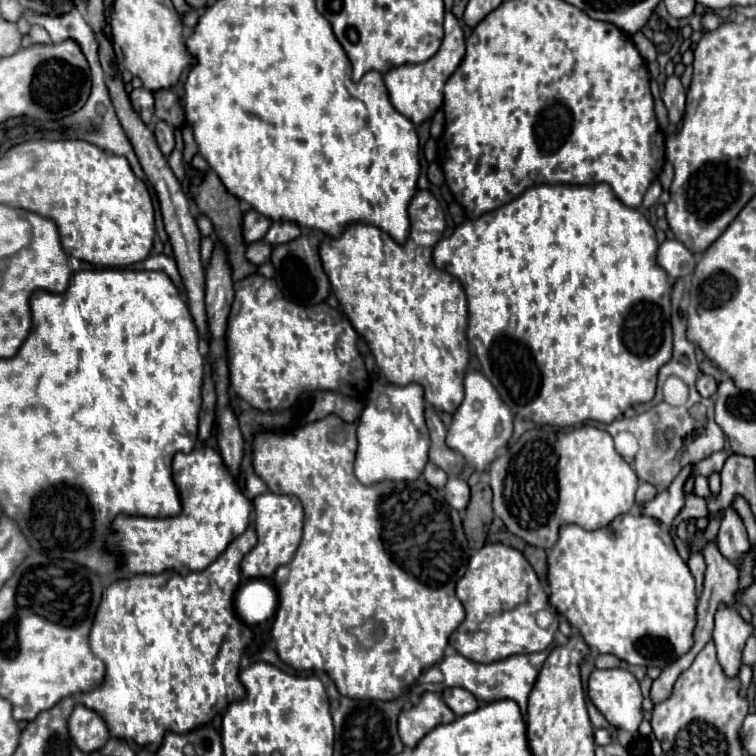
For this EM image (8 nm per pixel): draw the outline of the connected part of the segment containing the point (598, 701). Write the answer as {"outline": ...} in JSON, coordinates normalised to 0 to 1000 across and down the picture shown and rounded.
{"outline":[[[787,884],[779,897],[779,923],[790,934],[790,939],[803,950],[803,955],[811,963],[829,966],[835,971],[843,971],[845,958],[851,955],[851,918],[845,899],[824,884],[808,884],[808,886],[792,886]]]}

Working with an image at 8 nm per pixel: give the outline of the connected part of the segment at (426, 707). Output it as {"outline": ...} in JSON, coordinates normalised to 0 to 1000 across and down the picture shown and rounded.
{"outline":[[[565,915],[557,929],[528,944],[528,974],[538,989],[549,989],[562,971],[567,971],[581,958],[594,958],[602,944],[591,937],[583,921]]]}

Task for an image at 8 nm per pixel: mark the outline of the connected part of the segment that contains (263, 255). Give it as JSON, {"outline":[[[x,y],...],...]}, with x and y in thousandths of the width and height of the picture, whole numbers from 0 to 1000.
{"outline":[[[335,320],[327,325],[327,344],[345,352],[351,347],[356,347],[356,339],[358,339],[358,325],[351,325],[351,320]]]}

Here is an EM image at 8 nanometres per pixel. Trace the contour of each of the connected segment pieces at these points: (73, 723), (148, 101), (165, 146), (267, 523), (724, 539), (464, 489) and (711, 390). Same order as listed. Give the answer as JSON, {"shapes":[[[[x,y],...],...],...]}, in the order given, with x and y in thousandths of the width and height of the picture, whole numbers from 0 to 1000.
{"shapes":[[[[102,931],[97,944],[91,947],[91,974],[99,987],[115,997],[136,989],[136,984],[144,979],[136,950],[128,942],[112,937],[110,931]]],[[[181,116],[181,119],[176,119],[171,124],[171,130],[173,130],[173,138],[176,138],[176,146],[187,153],[187,159],[192,164],[197,164],[200,156],[202,156],[202,146],[205,146],[202,124],[197,119],[192,119],[192,116]]],[[[208,161],[205,164],[205,183],[208,183],[208,193],[213,198],[213,204],[218,209],[224,209],[226,198],[231,196],[231,180],[229,180],[229,169],[221,161]]],[[[351,651],[335,659],[337,669],[337,701],[340,701],[340,722],[321,738],[319,757],[327,765],[358,765],[364,754],[374,746],[382,746],[396,714],[398,714],[398,698],[401,698],[401,669],[393,656],[377,656],[377,653],[361,653]]],[[[962,672],[954,685],[954,698],[948,706],[948,722],[954,722],[954,733],[964,738],[970,746],[978,746],[980,738],[991,730],[993,720],[988,714],[988,704],[980,683],[972,672]]],[[[594,632],[589,643],[589,661],[602,672],[602,675],[615,675],[620,667],[620,643],[615,635],[607,632]]],[[[927,495],[925,503],[922,503],[922,519],[925,519],[930,526],[938,526],[938,524],[946,521],[946,516],[948,516],[948,505],[946,505],[946,500],[943,500],[943,497],[933,497],[933,495]]]]}

